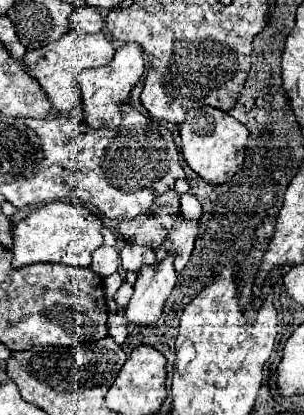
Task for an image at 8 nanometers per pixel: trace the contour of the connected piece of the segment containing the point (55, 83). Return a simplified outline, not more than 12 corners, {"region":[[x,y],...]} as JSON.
{"region":[[69,29],[29,49],[23,65],[56,119],[79,105],[77,75],[103,67],[115,45],[105,33]]}

